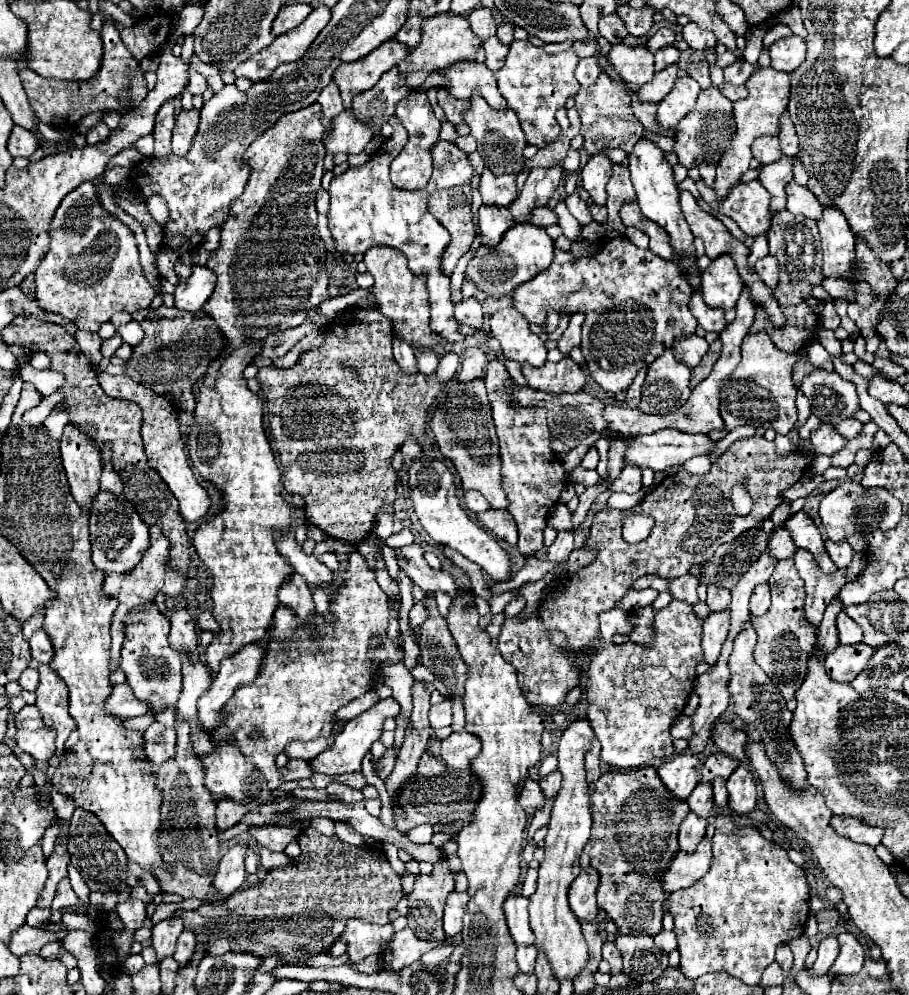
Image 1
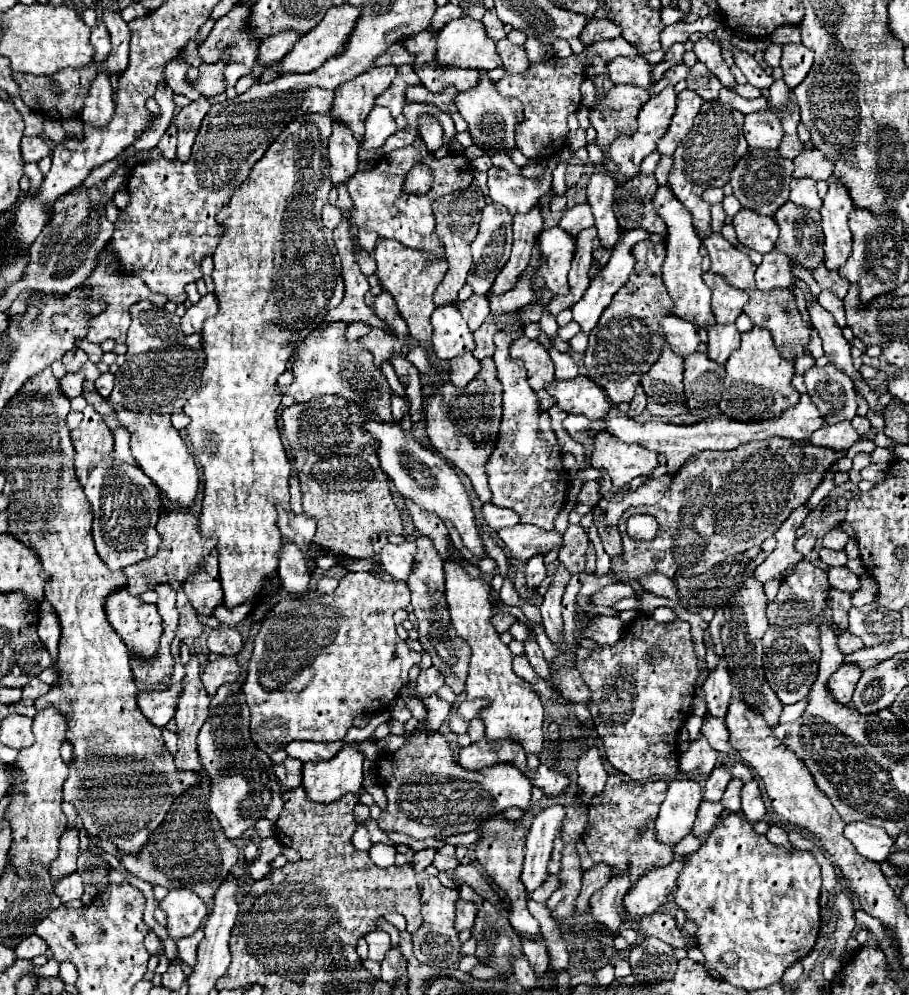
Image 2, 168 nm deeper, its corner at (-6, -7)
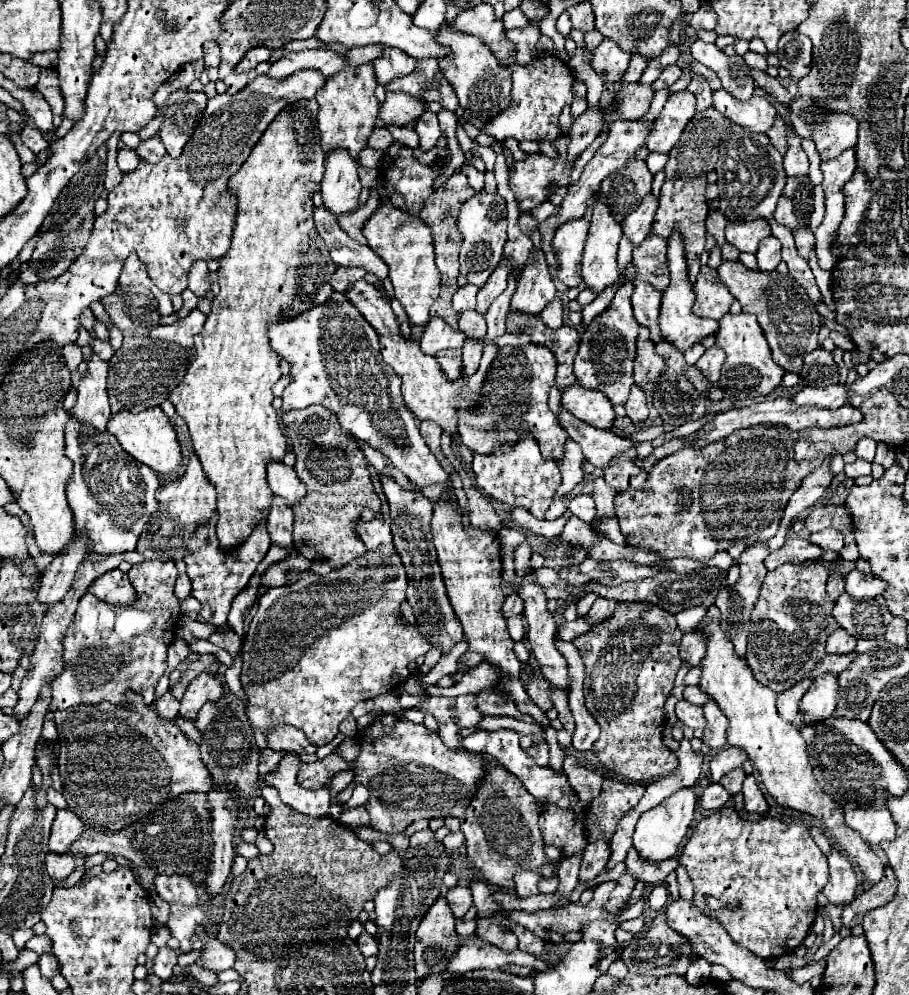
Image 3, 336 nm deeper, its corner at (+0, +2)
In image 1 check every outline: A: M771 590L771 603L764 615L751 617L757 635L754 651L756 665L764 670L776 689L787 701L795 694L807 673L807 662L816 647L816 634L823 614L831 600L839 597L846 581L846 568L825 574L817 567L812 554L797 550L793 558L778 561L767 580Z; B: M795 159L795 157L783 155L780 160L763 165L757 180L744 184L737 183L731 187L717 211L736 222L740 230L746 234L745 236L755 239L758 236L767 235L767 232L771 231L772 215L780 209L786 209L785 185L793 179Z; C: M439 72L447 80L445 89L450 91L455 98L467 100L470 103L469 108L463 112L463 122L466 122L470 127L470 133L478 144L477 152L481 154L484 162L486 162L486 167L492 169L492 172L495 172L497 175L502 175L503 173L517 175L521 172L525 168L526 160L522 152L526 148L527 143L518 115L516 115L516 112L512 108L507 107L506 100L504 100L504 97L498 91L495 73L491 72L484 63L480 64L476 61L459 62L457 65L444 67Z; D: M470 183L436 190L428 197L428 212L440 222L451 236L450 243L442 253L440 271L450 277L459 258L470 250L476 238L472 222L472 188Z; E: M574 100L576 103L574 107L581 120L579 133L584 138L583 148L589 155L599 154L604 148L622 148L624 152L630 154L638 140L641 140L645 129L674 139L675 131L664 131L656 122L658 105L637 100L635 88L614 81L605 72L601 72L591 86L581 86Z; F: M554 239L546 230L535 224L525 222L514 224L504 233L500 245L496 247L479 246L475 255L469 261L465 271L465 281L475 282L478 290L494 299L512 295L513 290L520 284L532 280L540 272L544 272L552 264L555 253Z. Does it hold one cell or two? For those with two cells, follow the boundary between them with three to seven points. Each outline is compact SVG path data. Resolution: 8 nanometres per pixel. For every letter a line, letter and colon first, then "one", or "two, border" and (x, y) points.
A: two, border (793, 558), (796, 571), (804, 582), (803, 617), (816, 633)
B: two, border (757, 180), (770, 196), (769, 208), (773, 214)
C: two, border (469, 100), (468, 98), (476, 91), (493, 107), (507, 107)
D: one
E: two, border (628, 86), (626, 88), (630, 97), (631, 109), (635, 117), (645, 128)
F: one

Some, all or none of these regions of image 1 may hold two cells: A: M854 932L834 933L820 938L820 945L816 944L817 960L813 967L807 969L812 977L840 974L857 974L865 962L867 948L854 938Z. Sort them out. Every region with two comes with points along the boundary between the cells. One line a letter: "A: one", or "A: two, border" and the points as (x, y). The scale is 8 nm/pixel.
A: two, border (837, 934), (838, 952), (827, 972), (828, 974)

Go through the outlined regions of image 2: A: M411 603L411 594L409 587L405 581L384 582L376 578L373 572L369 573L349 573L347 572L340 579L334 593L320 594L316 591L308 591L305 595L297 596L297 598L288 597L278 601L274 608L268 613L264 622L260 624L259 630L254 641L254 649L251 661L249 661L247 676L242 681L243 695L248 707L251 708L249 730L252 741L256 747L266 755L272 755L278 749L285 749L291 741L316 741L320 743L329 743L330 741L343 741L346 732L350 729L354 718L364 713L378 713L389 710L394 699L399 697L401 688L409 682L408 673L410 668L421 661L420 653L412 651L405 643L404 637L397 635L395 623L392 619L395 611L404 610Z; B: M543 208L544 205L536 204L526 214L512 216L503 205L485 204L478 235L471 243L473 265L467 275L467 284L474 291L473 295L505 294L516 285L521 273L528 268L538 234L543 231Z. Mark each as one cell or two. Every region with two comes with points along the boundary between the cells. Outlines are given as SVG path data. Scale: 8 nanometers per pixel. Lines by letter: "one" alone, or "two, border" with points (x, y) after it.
A: one
B: two, border (513, 216), (512, 244), (509, 258), (495, 277), (489, 288), (489, 293)

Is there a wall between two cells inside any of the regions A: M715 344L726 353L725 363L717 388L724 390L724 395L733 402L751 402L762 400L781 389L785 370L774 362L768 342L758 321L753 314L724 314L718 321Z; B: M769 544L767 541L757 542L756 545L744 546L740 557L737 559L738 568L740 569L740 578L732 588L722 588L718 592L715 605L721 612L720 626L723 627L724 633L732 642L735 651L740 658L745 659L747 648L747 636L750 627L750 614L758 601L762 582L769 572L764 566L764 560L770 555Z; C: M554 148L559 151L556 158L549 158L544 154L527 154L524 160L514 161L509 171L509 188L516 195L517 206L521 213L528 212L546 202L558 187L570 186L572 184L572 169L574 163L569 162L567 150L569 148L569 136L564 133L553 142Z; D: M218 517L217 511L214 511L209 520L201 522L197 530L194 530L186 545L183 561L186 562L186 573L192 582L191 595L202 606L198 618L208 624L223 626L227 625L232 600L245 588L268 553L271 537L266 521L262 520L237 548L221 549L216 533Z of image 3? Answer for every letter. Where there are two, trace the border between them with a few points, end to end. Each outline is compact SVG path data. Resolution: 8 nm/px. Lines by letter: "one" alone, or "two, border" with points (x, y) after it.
A: one
B: one
C: one
D: one

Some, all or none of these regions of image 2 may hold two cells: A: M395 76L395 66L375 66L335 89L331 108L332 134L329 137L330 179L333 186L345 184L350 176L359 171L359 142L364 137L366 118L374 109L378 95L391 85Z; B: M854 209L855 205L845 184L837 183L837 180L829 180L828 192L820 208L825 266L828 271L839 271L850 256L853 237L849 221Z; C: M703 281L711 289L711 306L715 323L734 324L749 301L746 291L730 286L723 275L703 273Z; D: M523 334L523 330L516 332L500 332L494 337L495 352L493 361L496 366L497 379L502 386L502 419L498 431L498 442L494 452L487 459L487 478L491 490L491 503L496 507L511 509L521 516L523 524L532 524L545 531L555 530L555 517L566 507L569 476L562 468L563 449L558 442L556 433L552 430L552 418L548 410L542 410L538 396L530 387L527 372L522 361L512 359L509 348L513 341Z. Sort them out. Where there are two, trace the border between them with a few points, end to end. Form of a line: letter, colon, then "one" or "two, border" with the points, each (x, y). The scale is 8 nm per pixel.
A: two, border (332, 118), (335, 117), (342, 121), (358, 142)
B: one
C: one
D: one

